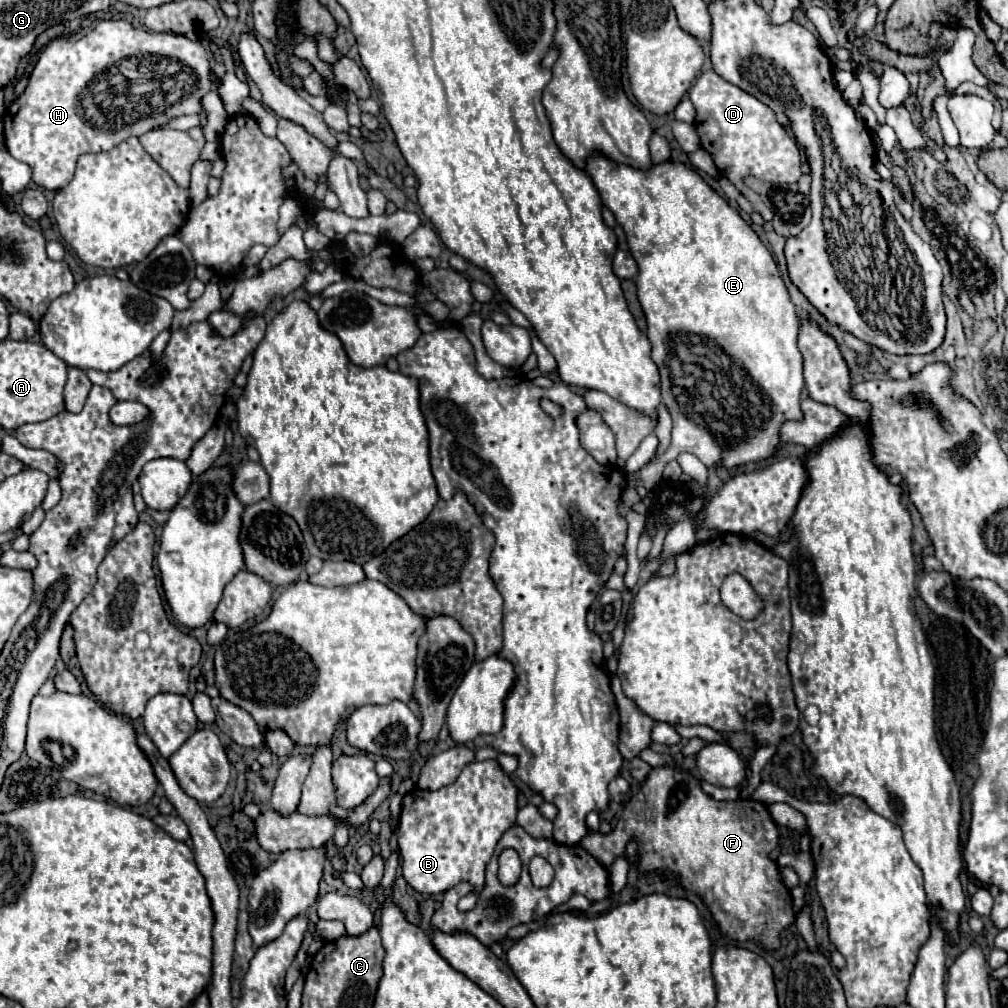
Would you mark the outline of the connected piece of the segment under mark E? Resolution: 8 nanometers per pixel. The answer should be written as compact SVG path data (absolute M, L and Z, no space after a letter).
M593 156L587 162L587 174L591 176L593 184L597 186L603 204L615 214L615 220L623 226L625 234L627 234L627 242L629 242L629 250L635 256L635 262L639 266L639 276L637 276L637 296L639 302L643 306L645 318L647 318L647 338L653 344L653 362L659 368L661 374L661 394L663 394L663 404L667 406L669 414L673 416L673 432L671 432L671 446L669 450L659 458L659 460L651 460L649 464L645 464L641 470L637 472L627 472L625 480L629 488L637 488L643 486L647 490L653 490L657 486L657 482L661 480L663 468L669 460L677 458L681 452L691 452L695 454L707 468L725 468L725 470L737 470L745 464L755 464L761 460L771 458L779 448L781 448L781 440L779 440L779 428L785 420L803 420L803 410L799 406L801 402L801 390L805 386L803 382L803 356L797 348L797 334L799 334L799 318L795 312L795 304L791 302L787 288L781 280L781 274L777 270L777 264L771 256L771 252L761 244L759 236L751 230L751 226L739 216L739 212L735 208L731 208L717 192L713 192L707 182L695 172L689 170L683 164L677 162L663 162L653 166L651 170L643 172L643 170L635 170L631 166L625 164L615 164L609 158L601 158L601 156Z

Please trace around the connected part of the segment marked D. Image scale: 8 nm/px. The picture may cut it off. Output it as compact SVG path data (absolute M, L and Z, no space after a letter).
M715 70L703 72L693 84L689 98L697 108L695 130L701 140L701 148L709 152L719 174L725 176L763 216L763 220L771 220L773 212L759 200L759 194L743 184L745 176L761 178L771 184L791 184L801 178L801 152L797 148L795 138L787 134L787 130L775 120L775 112L759 102L755 96L745 90L733 86L723 80Z

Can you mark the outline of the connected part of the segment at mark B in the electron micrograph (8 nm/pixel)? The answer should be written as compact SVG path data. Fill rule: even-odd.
M495 760L467 764L457 782L441 790L407 792L397 834L403 878L419 894L439 894L463 880L471 882L475 892L462 897L457 908L460 912L472 910L485 884L485 866L495 844L515 824L515 816L517 788Z

